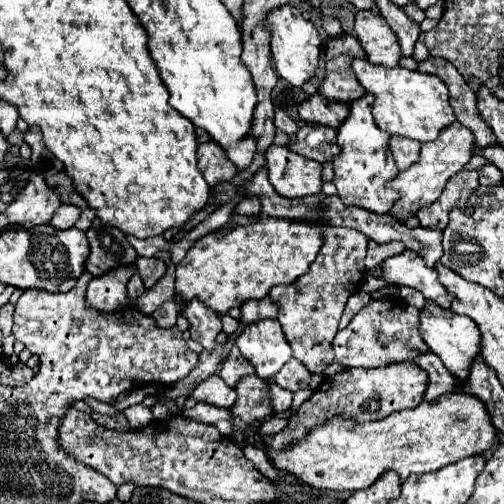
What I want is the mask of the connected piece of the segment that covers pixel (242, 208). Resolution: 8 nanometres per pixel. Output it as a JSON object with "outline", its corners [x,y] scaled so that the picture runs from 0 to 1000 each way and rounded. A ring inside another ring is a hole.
{"outline":[[[500,389],[500,393],[484,393],[484,397],[468,409],[464,425],[480,425],[480,429],[512,429],[516,417],[520,417],[516,397],[512,397],[508,389]]]}

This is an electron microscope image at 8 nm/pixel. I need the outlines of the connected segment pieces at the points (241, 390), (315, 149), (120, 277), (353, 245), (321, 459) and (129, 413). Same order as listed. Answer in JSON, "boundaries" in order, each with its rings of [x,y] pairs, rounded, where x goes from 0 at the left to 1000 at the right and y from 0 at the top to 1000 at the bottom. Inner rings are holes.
{"boundaries":[[[[508,742],[484,746],[472,766],[472,794],[460,806],[460,821],[484,833],[488,841],[500,841],[508,833],[524,833],[540,821],[540,802],[536,802],[536,766],[532,754],[512,750]]],[[[631,246],[599,250],[583,266],[583,282],[575,286],[575,294],[579,302],[599,306],[603,313],[627,317],[635,325],[659,321],[659,313],[675,302],[675,290],[667,286],[667,258]]],[[[270,528],[222,536],[198,552],[183,552],[171,575],[171,599],[206,623],[238,615],[250,603],[250,563],[270,540]]],[[[643,448],[643,480],[647,492],[635,496],[627,516],[619,520],[611,544],[595,548],[587,560],[571,567],[544,567],[536,575],[536,591],[552,603],[552,639],[567,663],[583,694],[583,710],[595,714],[615,742],[639,742],[647,726],[663,718],[659,675],[671,659],[671,635],[683,619],[683,603],[698,579],[714,575],[722,536],[722,508],[730,472],[718,460],[698,452],[663,452]]],[[[897,778],[897,782],[873,786],[869,802],[837,798],[829,810],[810,810],[810,813],[774,821],[770,829],[750,833],[750,837],[710,841],[710,837],[698,837],[698,829],[667,825],[667,829],[655,829],[651,837],[639,837],[627,849],[619,849],[603,869],[575,877],[563,893],[544,893],[544,889],[528,885],[524,897],[548,933],[583,940],[587,948],[595,948],[599,956],[607,956],[619,968],[706,976],[706,972],[734,968],[758,940],[774,937],[774,933],[782,933],[790,940],[794,956],[802,956],[813,940],[865,937],[897,917],[917,913],[917,909],[956,901],[960,893],[968,893],[980,881],[980,873],[984,873],[984,853],[972,837],[964,806],[937,782]]],[[[270,802],[270,806],[254,806],[254,810],[246,813],[246,825],[254,829],[258,845],[262,845],[262,849],[270,849],[270,853],[278,853],[278,849],[294,845],[298,837],[306,837],[306,825],[302,825],[302,813],[298,813],[298,810],[290,810],[286,802]]]]}

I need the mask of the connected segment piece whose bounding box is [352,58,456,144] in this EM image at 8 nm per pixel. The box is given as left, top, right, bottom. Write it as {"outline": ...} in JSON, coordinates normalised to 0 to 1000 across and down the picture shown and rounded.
{"outline":[[[710,115],[698,123],[698,139],[710,163],[726,175],[726,183],[738,183],[746,190],[738,226],[754,258],[770,266],[794,266],[802,274],[817,274],[841,286],[865,278],[873,258],[881,258],[905,238],[901,218],[889,202],[889,175],[881,171],[881,163],[873,163],[873,155],[837,143],[817,143],[798,131],[742,131],[730,119]]]}

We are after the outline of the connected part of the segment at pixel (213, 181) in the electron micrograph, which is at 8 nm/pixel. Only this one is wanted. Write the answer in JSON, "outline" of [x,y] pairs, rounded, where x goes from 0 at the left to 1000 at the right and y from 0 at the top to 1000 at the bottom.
{"outline":[[[421,278],[393,290],[393,333],[417,369],[456,361],[468,349],[464,325],[452,321],[444,298],[433,294],[433,286]]]}

